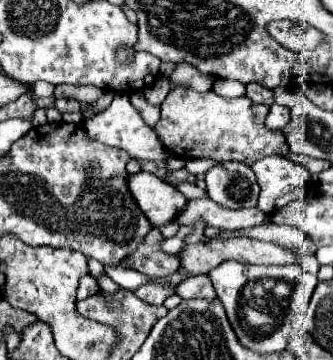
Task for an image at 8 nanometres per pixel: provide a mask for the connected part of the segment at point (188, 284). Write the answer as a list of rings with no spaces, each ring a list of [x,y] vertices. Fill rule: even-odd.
[[[191,276],[191,278],[185,278],[177,286],[177,294],[185,300],[189,300],[189,298],[213,300],[215,298],[215,288],[213,288],[209,276]]]

